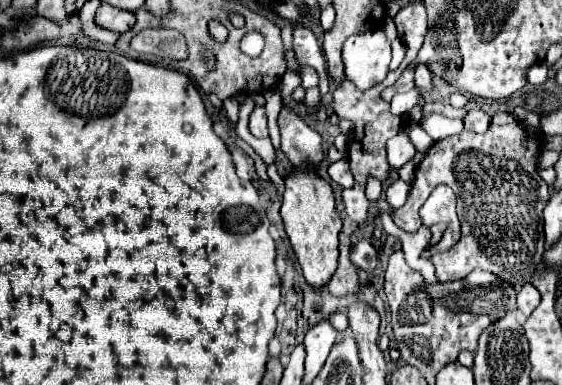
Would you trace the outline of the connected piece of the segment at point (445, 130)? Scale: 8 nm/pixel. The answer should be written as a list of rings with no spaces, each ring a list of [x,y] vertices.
[[[429,113],[423,119],[421,127],[433,139],[445,139],[445,137],[461,133],[463,131],[463,121],[461,119],[449,119],[449,117],[441,115],[441,113]]]

